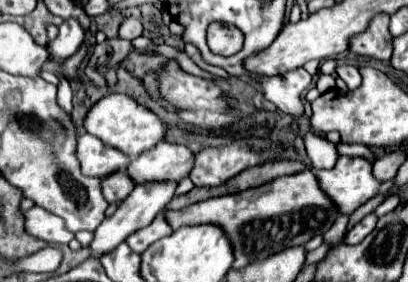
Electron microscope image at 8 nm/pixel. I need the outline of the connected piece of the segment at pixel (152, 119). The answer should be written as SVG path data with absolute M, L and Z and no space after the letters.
M108 94L100 98L86 114L84 128L88 134L100 138L106 146L112 146L126 154L128 158L136 158L136 154L142 154L144 150L150 150L156 146L156 142L164 140L166 126L160 122L160 118L152 110L144 110L136 100L132 100L126 94Z

